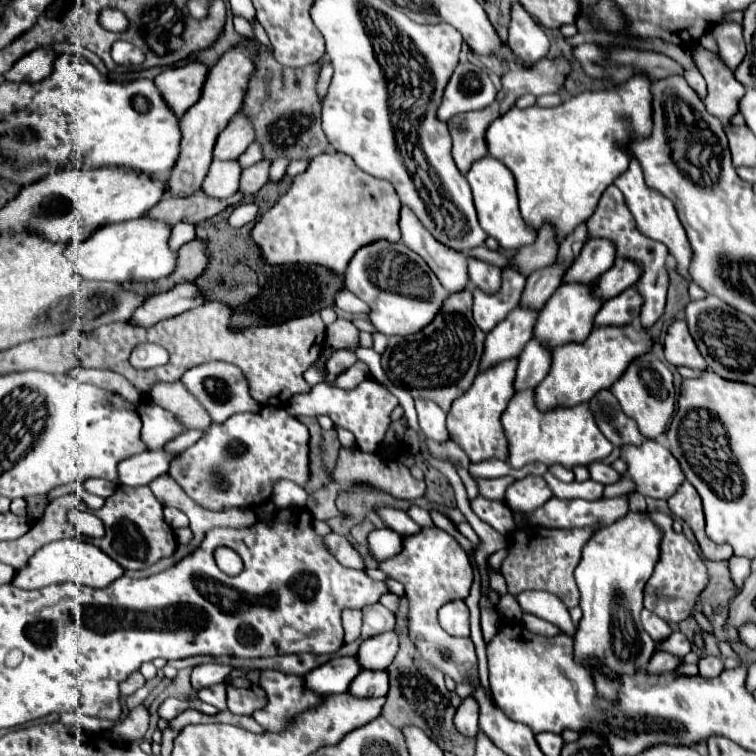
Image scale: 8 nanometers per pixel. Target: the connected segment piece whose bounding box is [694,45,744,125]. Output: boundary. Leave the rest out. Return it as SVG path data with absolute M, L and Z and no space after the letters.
M696 45L694 61L708 83L708 95L704 99L706 109L716 115L722 125L738 111L738 99L744 95L744 85L736 81L732 69L710 49Z

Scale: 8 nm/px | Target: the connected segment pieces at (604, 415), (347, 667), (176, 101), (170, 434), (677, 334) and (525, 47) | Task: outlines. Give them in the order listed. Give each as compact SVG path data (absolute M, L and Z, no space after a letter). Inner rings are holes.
M602 389L588 401L588 405L596 419L598 429L614 447L628 443L640 445L644 441L644 435L640 433L640 429L636 429L636 421L626 417L626 413L620 409L620 403L610 391Z
M340 657L330 659L328 663L312 669L312 673L304 675L304 687L320 693L322 697L334 693L346 693L350 681L360 673L360 665L356 657Z
M188 63L186 67L166 69L154 79L154 83L164 97L168 109L172 109L176 117L182 117L186 109L190 109L198 101L206 75L208 69L204 65Z
M152 401L144 402L140 407L142 419L142 441L150 451L163 447L175 437L175 431L184 432L184 426L178 417L161 408Z
M676 319L668 327L668 333L664 339L664 355L666 355L666 361L676 367L686 365L698 371L706 369L706 361L700 357L700 351L696 349L696 343L692 341L684 319Z
M510 3L510 27L508 27L508 43L516 51L520 59L526 63L536 63L540 61L548 49L550 41L542 27L528 15L528 11L518 3Z

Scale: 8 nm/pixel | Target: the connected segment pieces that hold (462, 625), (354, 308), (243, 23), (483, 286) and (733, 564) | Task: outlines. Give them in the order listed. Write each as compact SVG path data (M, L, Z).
M450 601L438 613L440 625L454 637L470 637L470 613L464 601Z
M340 289L340 293L336 295L336 305L348 313L368 313L368 305L348 289Z
M234 17L234 29L244 39L254 39L254 29L244 17Z
M472 257L468 259L468 277L470 277L470 287L480 289L484 293L496 293L502 283L498 267Z
M732 555L728 559L728 571L730 571L730 579L732 583L738 588L741 589L745 579L750 574L750 561L746 557L736 557Z

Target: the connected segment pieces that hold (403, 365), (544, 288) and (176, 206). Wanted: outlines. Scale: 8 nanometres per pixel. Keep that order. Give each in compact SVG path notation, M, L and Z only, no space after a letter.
M462 289L460 293L450 293L440 307L440 313L434 317L430 325L420 329L420 333L412 337L400 337L400 335L390 335L388 337L388 347L382 353L382 367L386 377L400 389L406 389L414 399L430 399L440 409L450 411L450 405L456 397L460 397L476 379L478 375L478 363L482 357L484 349L484 337L486 333L476 325L472 317L472 291Z
M548 265L536 273L532 273L526 281L524 293L520 297L520 307L524 309L542 309L544 303L550 299L550 295L560 287L562 273L568 265Z
M196 191L190 197L184 199L172 199L170 195L164 195L160 203L156 203L144 217L146 219L156 219L156 221L164 221L170 227L174 227L180 221L186 223L200 223L206 221L208 217L214 217L216 213L220 213L222 209L226 209L228 205L236 205L242 201L242 193L238 191L236 195L232 195L226 201L216 201L216 199L208 199L202 191Z

